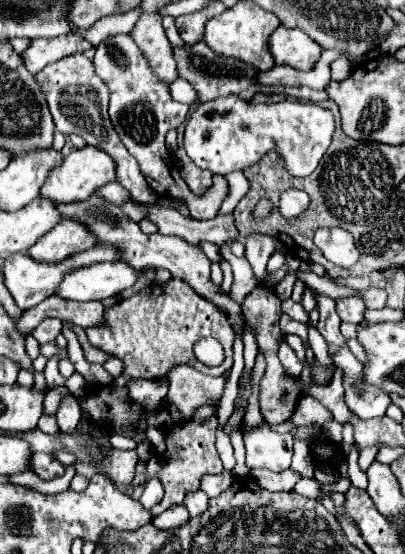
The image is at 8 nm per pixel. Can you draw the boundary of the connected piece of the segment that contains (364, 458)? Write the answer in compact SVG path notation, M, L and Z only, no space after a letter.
M367 447L360 451L358 463L361 470L367 470L367 464L371 464L371 460L375 460L378 447Z

